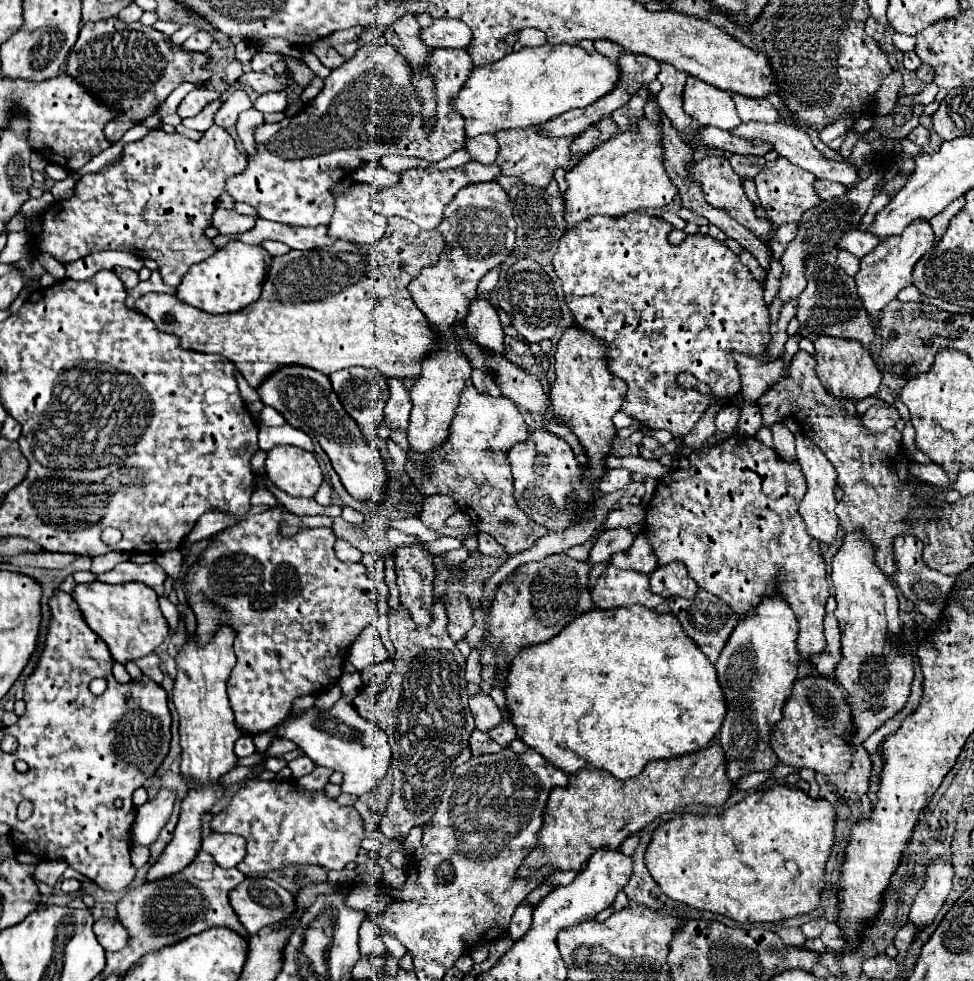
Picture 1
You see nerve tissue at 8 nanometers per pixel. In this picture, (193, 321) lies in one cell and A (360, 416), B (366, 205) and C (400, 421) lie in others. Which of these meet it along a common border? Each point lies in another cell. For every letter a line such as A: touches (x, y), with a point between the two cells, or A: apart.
A: touches (360, 366)
B: touches (385, 230)
C: touches (394, 377)

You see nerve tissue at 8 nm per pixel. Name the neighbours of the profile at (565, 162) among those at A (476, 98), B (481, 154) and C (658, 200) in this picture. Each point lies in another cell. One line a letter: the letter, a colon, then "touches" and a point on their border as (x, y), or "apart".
A: touches (518, 128)
B: touches (498, 146)
C: touches (577, 164)

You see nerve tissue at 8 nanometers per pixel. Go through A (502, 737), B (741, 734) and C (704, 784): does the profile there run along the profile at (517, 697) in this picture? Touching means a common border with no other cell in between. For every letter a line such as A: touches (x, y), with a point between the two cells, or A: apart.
A: touches (514, 728)
B: touches (723, 698)
C: touches (644, 767)

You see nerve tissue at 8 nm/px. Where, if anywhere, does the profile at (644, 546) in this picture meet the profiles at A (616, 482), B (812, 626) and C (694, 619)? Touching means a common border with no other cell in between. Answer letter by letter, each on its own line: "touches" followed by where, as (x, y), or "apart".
A: apart
B: touches (651, 547)
C: apart

